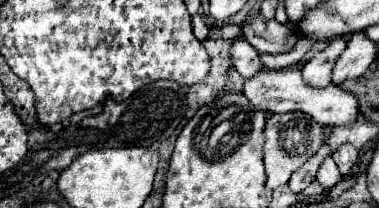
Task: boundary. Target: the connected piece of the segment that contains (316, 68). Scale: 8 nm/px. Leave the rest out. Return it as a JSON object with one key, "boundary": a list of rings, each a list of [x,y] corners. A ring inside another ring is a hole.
{"boundary":[[[335,39],[331,45],[327,45],[325,51],[309,59],[303,65],[303,81],[307,81],[311,87],[319,87],[319,89],[327,87],[331,83],[331,71],[335,67],[335,61],[345,47],[347,47],[345,39]]]}

